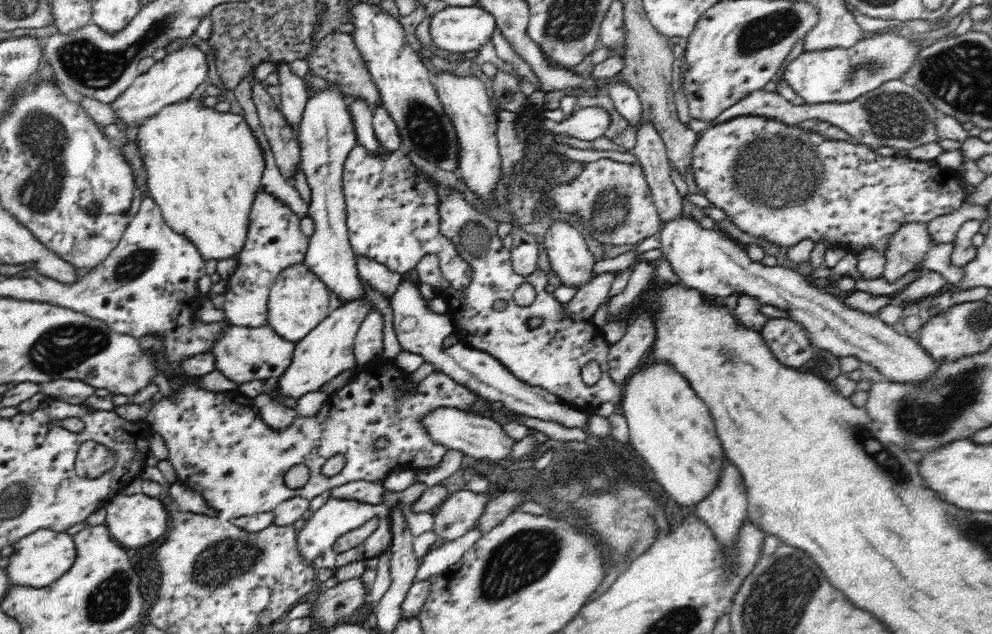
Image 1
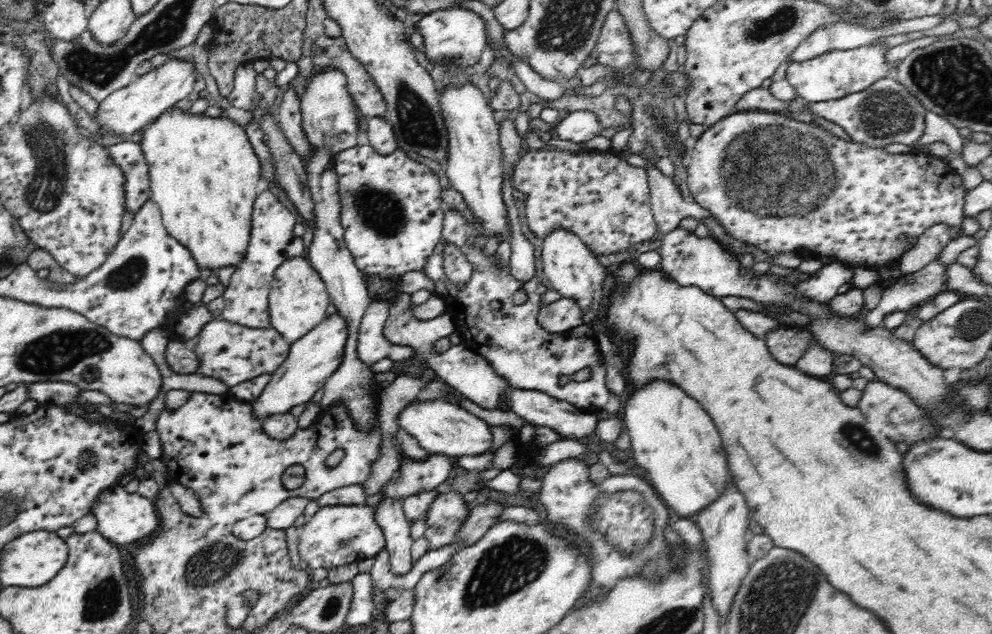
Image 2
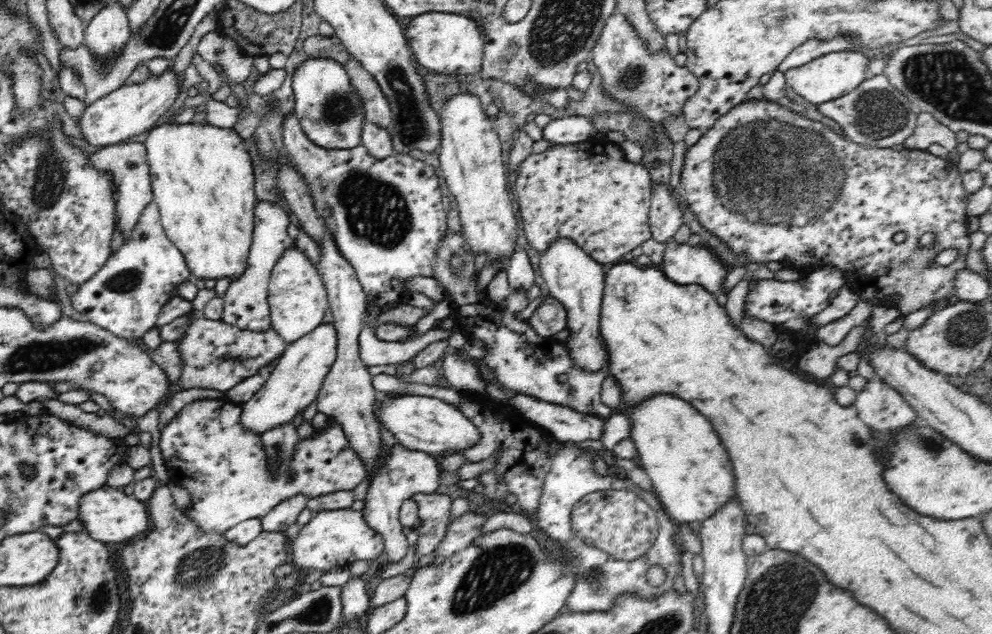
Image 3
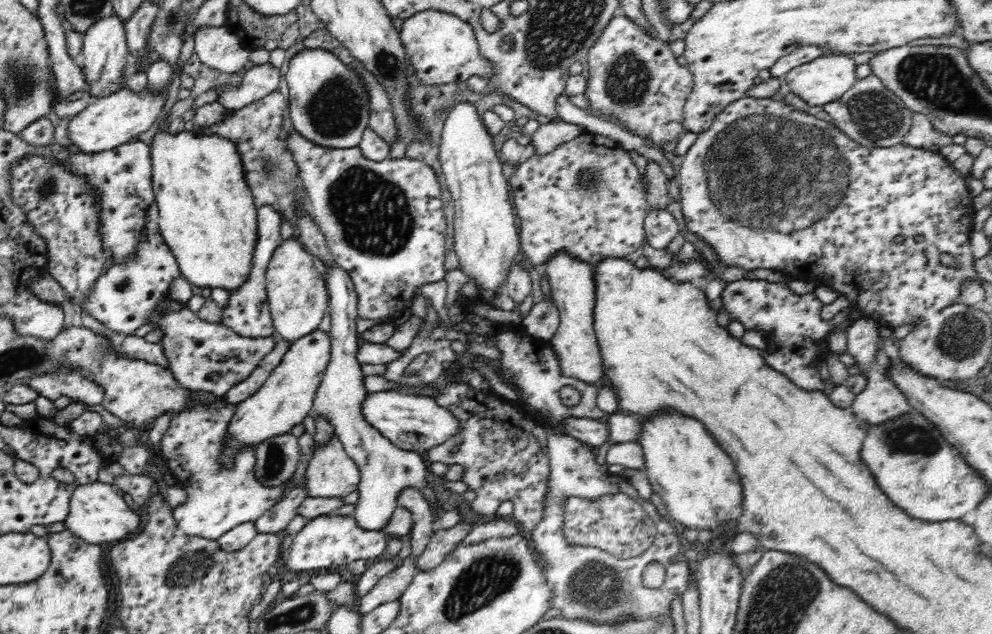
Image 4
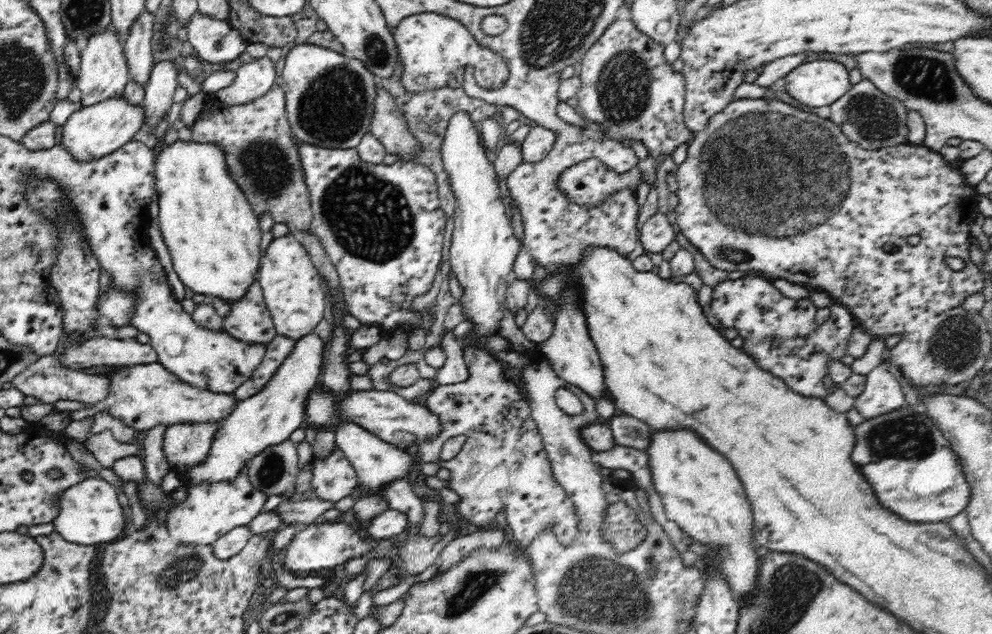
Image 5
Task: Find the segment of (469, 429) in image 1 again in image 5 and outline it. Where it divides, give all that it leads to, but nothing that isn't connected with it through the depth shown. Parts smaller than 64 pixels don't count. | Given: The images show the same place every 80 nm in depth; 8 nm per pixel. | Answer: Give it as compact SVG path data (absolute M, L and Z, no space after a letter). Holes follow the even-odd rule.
M314 385L306 396L303 423L305 428L335 430L342 423L354 423L354 425L370 431L384 442L396 445L400 449L412 446L412 444L420 444L428 436L438 434L438 430L440 430L438 415L428 411L428 407L421 406L417 400L406 401L394 392L375 389L333 392L333 390L326 390L321 385Z

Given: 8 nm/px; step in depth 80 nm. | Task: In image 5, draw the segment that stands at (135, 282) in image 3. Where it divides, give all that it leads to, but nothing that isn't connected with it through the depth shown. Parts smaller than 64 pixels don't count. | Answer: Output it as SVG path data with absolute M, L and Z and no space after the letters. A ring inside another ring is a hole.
M110 286L109 291L100 295L97 302L101 321L120 328L126 326L128 318L132 314L130 310L134 308L134 300L136 300L134 295L120 293L120 291L116 291Z

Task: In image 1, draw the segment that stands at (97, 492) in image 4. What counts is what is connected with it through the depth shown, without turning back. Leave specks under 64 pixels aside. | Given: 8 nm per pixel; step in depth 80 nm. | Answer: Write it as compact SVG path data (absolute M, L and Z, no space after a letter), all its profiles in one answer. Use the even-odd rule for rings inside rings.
M114 493L105 499L100 508L105 510L105 519L102 525L106 525L113 540L124 547L148 548L158 538L162 538L168 530L168 513L166 513L160 497L150 497L143 493L133 495Z

